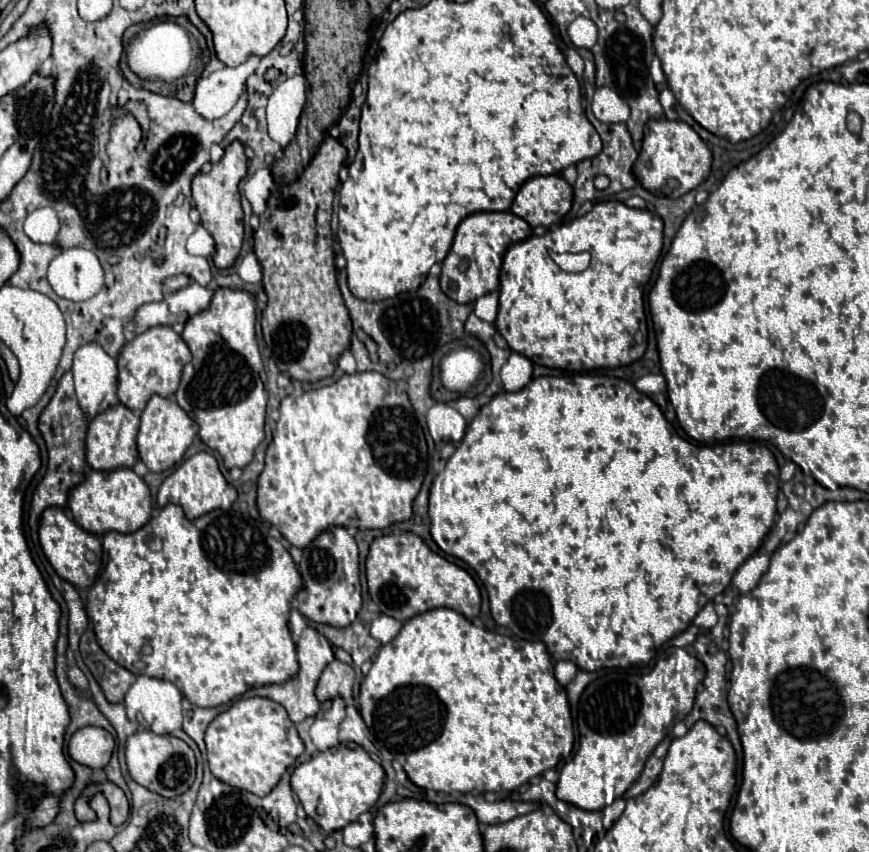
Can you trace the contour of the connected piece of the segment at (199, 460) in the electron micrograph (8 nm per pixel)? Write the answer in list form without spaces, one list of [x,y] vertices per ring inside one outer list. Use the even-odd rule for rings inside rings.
[[[199,452],[195,456],[191,456],[189,460],[185,460],[171,476],[167,476],[159,488],[157,494],[157,504],[163,508],[167,504],[179,504],[185,510],[185,516],[189,520],[195,520],[211,510],[217,508],[231,508],[231,504],[237,500],[237,490],[223,478],[217,460],[207,454],[207,452]]]

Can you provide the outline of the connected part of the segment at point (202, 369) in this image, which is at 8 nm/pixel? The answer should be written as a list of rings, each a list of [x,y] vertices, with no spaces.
[[[219,288],[207,310],[189,318],[183,330],[183,340],[187,342],[193,360],[183,368],[183,378],[177,390],[177,404],[193,416],[199,424],[201,440],[217,450],[223,458],[225,468],[245,468],[255,454],[255,448],[265,438],[265,406],[267,406],[267,390],[261,374],[265,374],[265,366],[261,362],[259,346],[255,340],[255,298],[245,290],[229,290]]]

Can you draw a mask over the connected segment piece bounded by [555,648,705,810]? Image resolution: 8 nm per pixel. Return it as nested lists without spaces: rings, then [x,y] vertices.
[[[669,648],[649,674],[633,674],[623,668],[581,672],[577,680],[583,680],[583,692],[577,704],[577,728],[579,728],[579,750],[569,764],[559,772],[557,798],[565,800],[583,810],[601,810],[615,798],[621,798],[625,790],[639,778],[645,760],[655,746],[667,736],[673,720],[683,720],[695,702],[695,688],[703,680],[703,662],[683,648]]]

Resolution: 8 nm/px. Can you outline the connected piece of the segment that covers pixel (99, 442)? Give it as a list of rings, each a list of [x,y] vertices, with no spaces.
[[[117,404],[107,408],[105,412],[97,414],[87,428],[87,440],[85,440],[85,448],[87,448],[87,464],[93,470],[119,470],[119,468],[133,468],[135,462],[139,460],[137,454],[137,430],[139,430],[139,416],[135,412],[131,412],[127,406]]]

